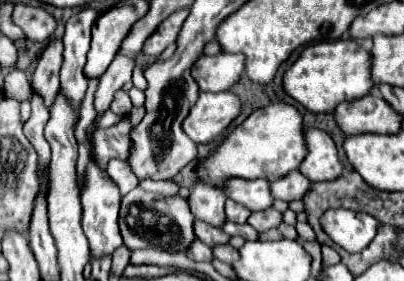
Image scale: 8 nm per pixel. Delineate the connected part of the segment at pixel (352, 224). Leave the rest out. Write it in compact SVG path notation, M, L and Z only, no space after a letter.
M332 210L330 214L324 214L322 226L346 252L362 252L372 242L372 236L376 236L380 224L376 224L376 218L366 212Z

